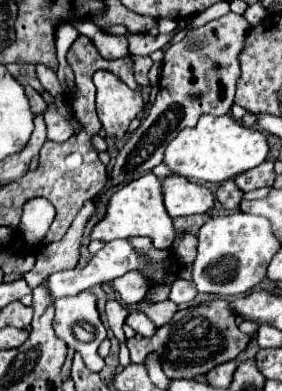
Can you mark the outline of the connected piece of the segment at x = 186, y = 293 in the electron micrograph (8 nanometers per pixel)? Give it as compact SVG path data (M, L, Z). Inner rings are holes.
M178 279L178 281L170 287L170 295L168 295L168 299L174 301L176 305L180 305L180 303L188 303L188 301L192 301L194 297L196 297L196 289L194 289L194 285L188 283L188 281L184 281L184 279Z

